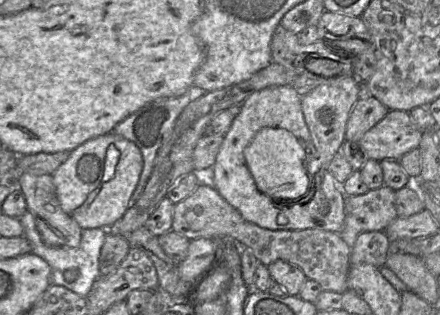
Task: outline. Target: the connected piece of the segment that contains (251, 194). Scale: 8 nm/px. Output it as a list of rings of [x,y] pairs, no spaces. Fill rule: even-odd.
[[[272,86],[254,92],[242,103],[241,111],[236,115],[228,132],[224,135],[213,168],[210,170],[210,184],[242,217],[269,230],[305,230],[321,229],[340,234],[344,227],[344,199],[342,185],[336,183],[327,165],[319,162],[317,150],[312,141],[302,111],[302,97],[291,86]],[[265,127],[283,128],[297,137],[306,151],[306,168],[310,172],[310,151],[315,150],[313,178],[309,183],[314,193],[305,202],[286,199],[281,202],[262,193],[254,180],[245,160],[244,150]]]

